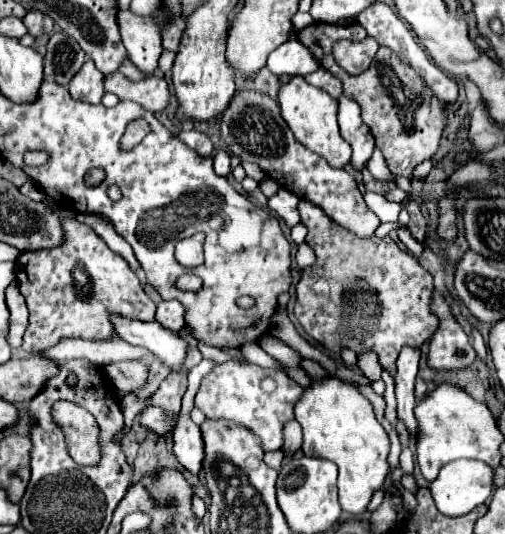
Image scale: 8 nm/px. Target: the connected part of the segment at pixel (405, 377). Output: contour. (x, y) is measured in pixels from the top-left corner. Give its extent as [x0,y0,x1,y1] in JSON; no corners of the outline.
[396,347,420,433]

